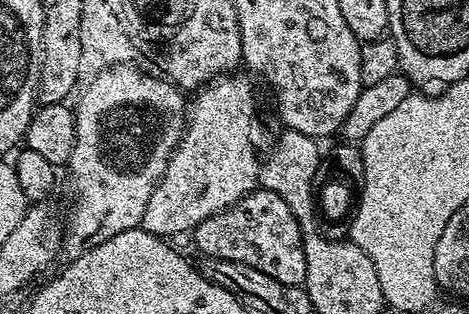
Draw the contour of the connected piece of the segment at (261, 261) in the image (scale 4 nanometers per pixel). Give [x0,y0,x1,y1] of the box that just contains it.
[192,187,306,286]

